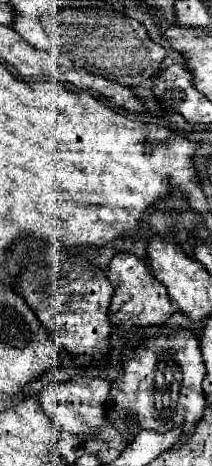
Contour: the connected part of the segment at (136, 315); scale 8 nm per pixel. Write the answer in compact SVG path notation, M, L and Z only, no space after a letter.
M117 253L109 265L107 279L115 287L111 307L109 307L109 319L113 325L123 329L143 329L143 327L155 327L165 325L167 319L177 311L175 305L171 305L167 289L163 283L159 283L147 269L147 265L129 253Z

